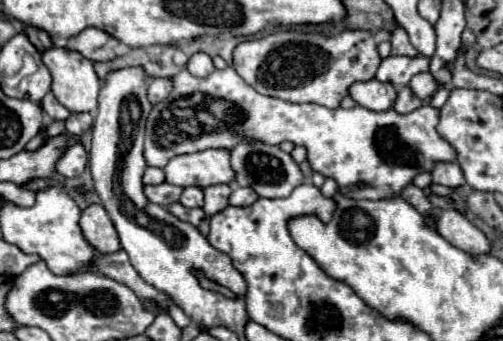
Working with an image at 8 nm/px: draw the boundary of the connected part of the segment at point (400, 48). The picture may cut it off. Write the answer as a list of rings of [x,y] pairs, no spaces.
[[[397,24],[393,34],[391,34],[391,54],[401,54],[401,56],[409,56],[409,58],[415,58],[419,52],[411,46],[409,42],[409,36],[405,34],[405,30]]]

